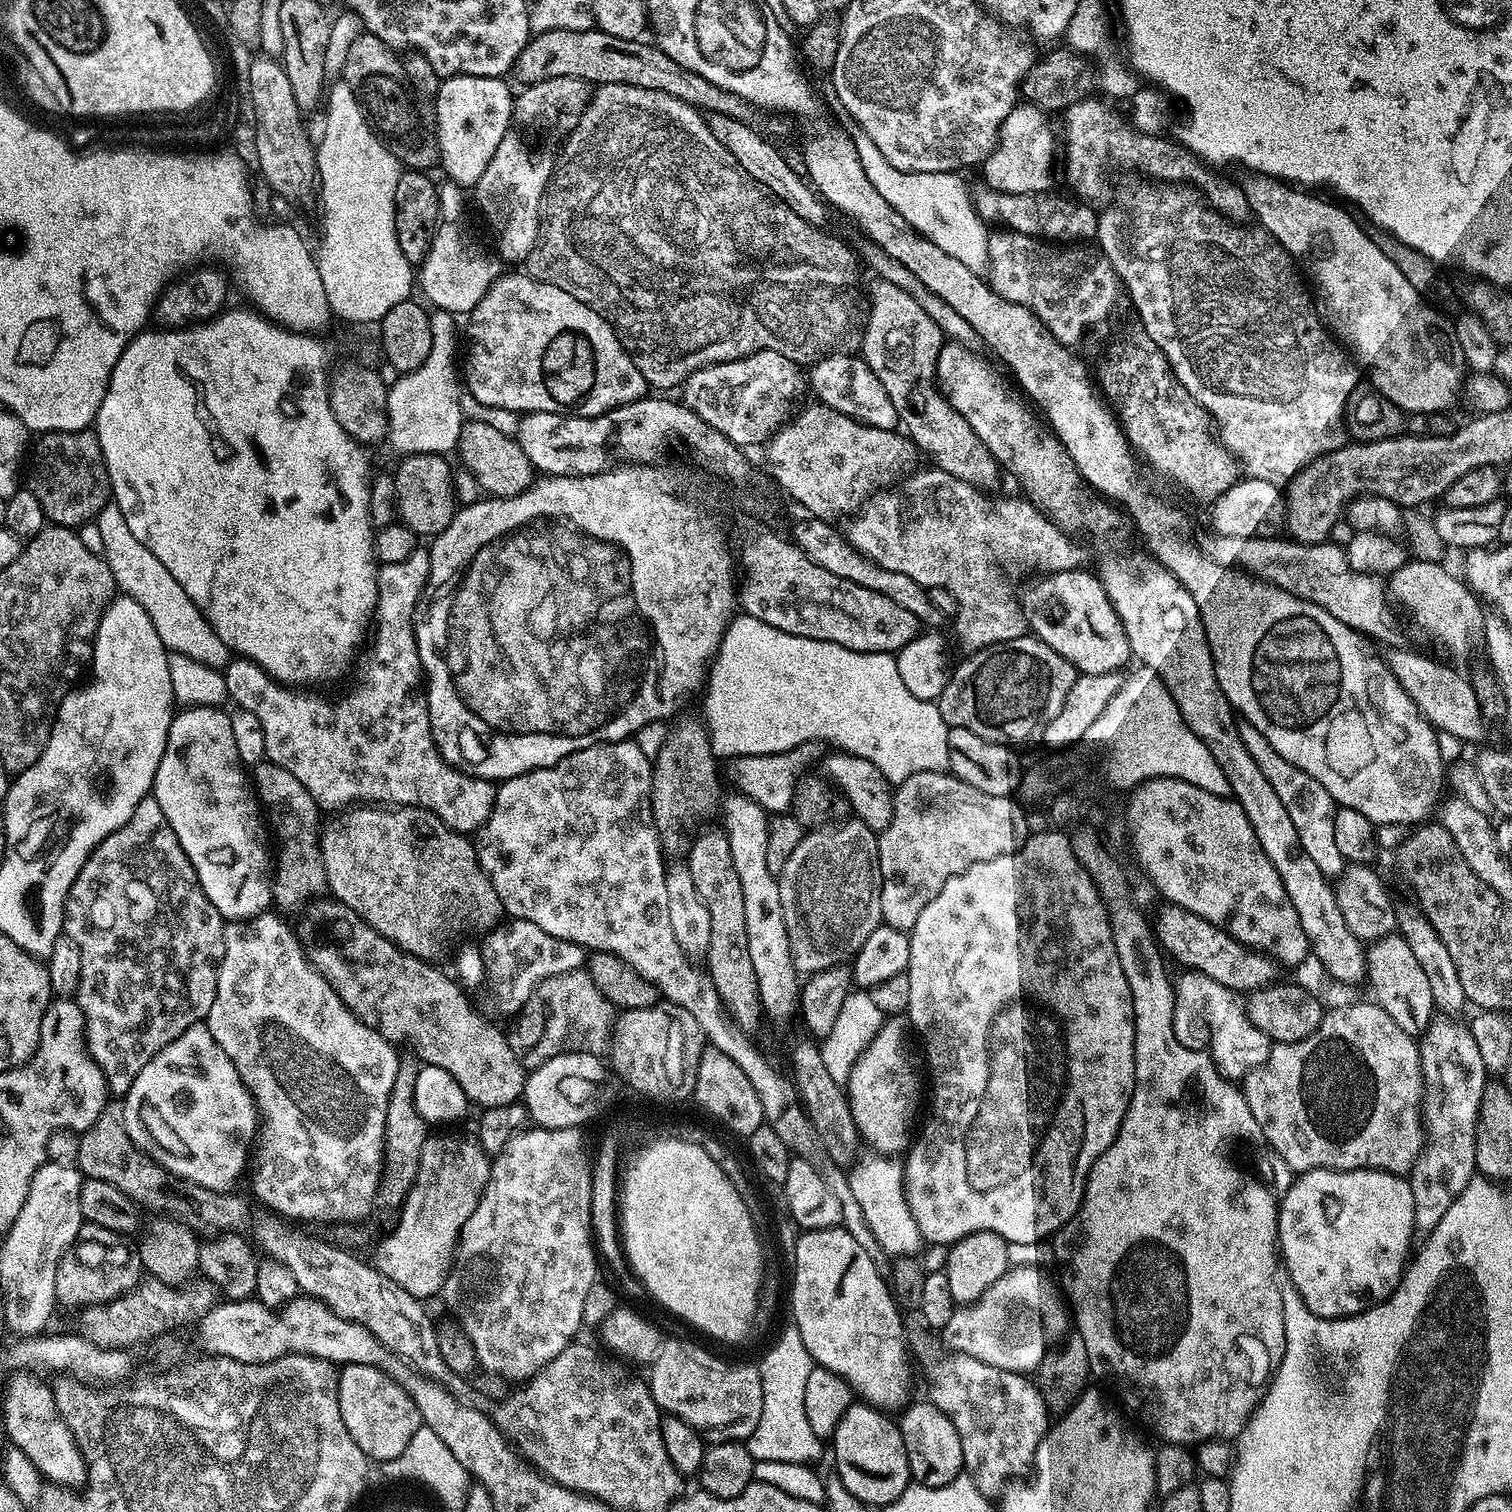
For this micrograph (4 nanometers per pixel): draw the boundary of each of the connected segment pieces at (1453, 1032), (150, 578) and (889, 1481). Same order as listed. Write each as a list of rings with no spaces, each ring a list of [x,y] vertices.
[[[1437,1015],[1428,1023],[1428,1029],[1423,1036],[1419,1037],[1420,1045],[1420,1065],[1422,1066],[1422,1078],[1424,1079],[1424,1099],[1422,1101],[1422,1127],[1424,1130],[1424,1139],[1426,1143],[1421,1147],[1420,1157],[1416,1159],[1416,1165],[1412,1167],[1410,1173],[1411,1193],[1414,1197],[1414,1228],[1413,1235],[1420,1240],[1428,1238],[1442,1222],[1443,1215],[1452,1205],[1455,1196],[1460,1196],[1462,1190],[1466,1190],[1466,1186],[1471,1182],[1473,1176],[1477,1175],[1476,1171],[1476,1119],[1478,1118],[1478,1106],[1482,1102],[1482,1090],[1486,1083],[1486,1073],[1484,1071],[1484,1063],[1482,1062],[1482,1054],[1478,1054],[1478,1045],[1474,1042],[1474,1034],[1471,1027],[1467,1023],[1459,1024],[1459,1019],[1453,1018],[1451,1015]]]
[[[109,502],[96,515],[94,527],[100,539],[99,551],[114,574],[117,589],[123,595],[134,598],[134,602],[138,602],[138,606],[150,614],[150,622],[154,622],[154,630],[158,630],[158,638],[162,638],[169,653],[185,655],[210,668],[227,668],[234,659],[232,649],[226,646],[226,642],[222,642],[222,638],[218,638],[218,634],[214,634],[210,622],[206,622],[198,606],[186,598],[186,590],[178,586],[174,574],[170,574],[170,570],[166,570],[166,566],[162,566],[162,562],[150,554],[147,546],[134,538],[134,534],[130,534],[126,514],[122,514],[115,502]]]
[[[853,1402],[842,1414],[842,1422],[830,1437],[830,1456],[836,1459],[835,1475],[854,1498],[869,1506],[883,1506],[899,1498],[912,1480],[906,1462],[906,1446],[902,1442],[900,1425],[891,1415],[871,1404]]]

